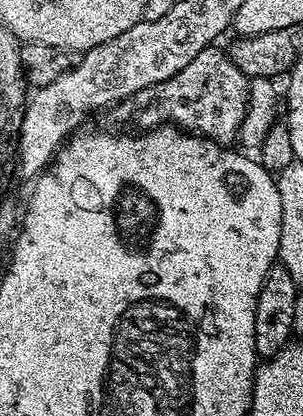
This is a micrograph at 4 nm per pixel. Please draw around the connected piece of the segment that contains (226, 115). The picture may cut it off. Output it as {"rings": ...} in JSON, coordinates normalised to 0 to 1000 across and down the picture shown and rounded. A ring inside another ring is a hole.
{"rings":[[[710,106],[677,113],[663,125],[650,125],[650,135],[637,135],[637,144],[624,144],[624,154],[611,154],[611,163],[597,163],[571,183],[558,183],[558,192],[531,192],[531,202],[465,212],[465,221],[452,221],[436,236],[409,236],[376,257],[383,288],[432,293],[449,284],[472,300],[462,305],[482,315],[574,298],[620,317],[696,332],[726,346],[772,344],[789,329],[799,293],[815,284],[822,192],[795,173],[795,163],[782,163],[782,154],[769,154],[759,127],[746,118],[719,120],[723,115]]]}

